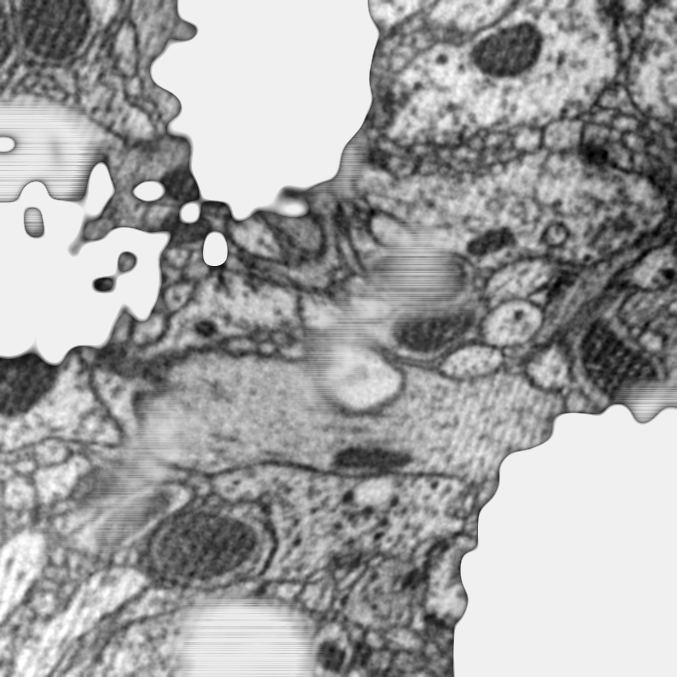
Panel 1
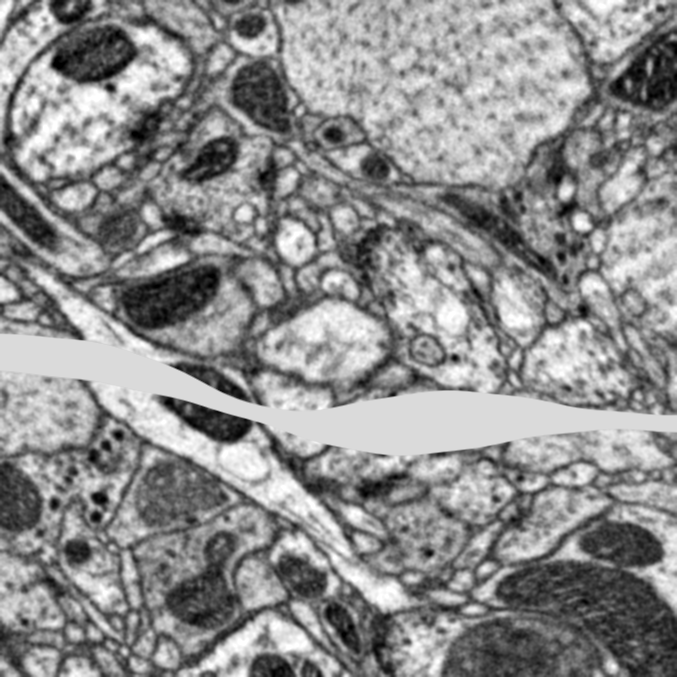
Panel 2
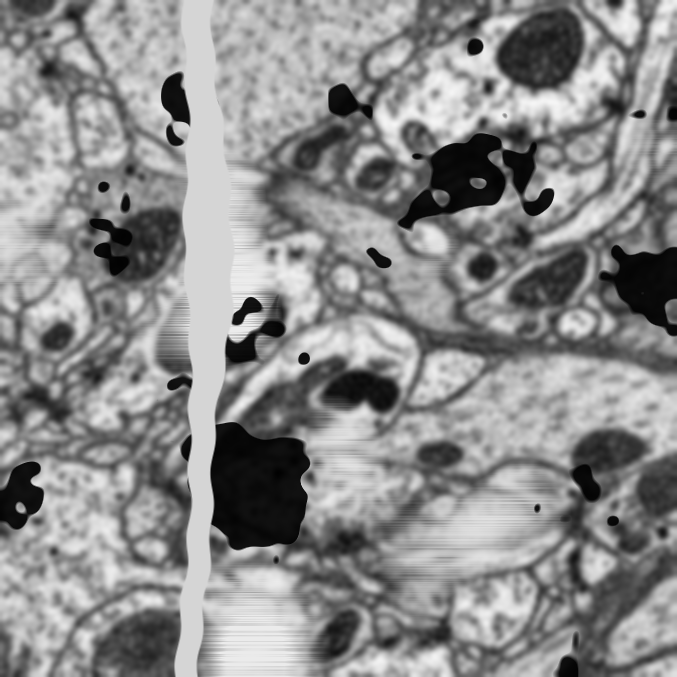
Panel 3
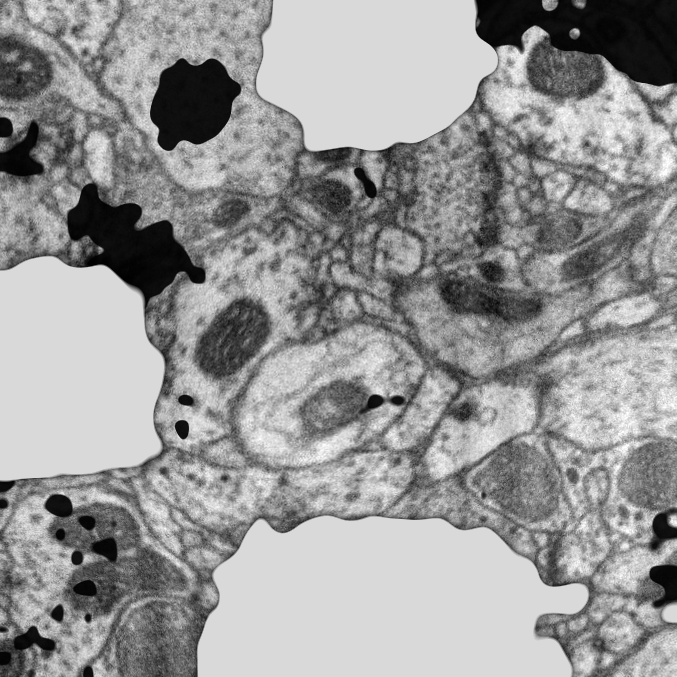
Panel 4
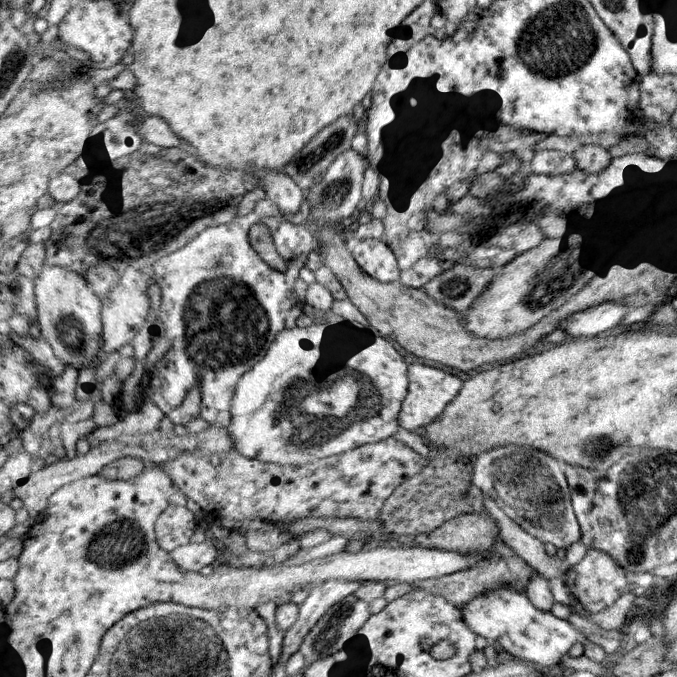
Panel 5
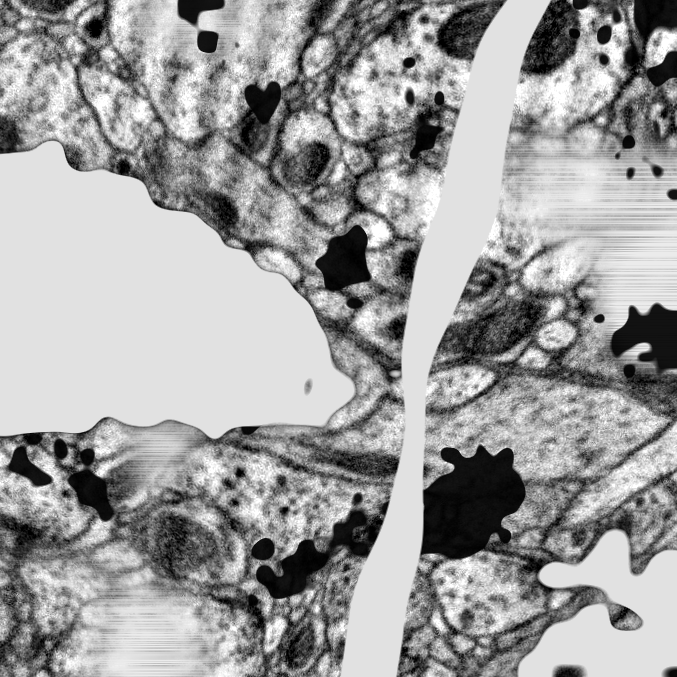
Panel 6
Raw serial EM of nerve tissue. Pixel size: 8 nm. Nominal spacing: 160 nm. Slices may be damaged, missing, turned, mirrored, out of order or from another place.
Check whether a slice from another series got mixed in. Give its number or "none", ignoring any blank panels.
none

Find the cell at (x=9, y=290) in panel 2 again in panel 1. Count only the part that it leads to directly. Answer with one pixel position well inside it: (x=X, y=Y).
(x=513, y=323)

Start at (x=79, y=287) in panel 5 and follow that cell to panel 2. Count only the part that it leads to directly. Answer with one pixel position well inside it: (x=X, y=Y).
(x=581, y=365)

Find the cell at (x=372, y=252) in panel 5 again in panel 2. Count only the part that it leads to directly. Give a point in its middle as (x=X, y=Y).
(x=295, y=244)

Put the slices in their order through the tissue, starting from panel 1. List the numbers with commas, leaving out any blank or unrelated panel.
1, 6, 3, 5, 4, 2

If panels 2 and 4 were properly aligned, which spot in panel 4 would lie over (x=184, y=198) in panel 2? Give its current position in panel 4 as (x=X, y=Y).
(x=493, y=220)

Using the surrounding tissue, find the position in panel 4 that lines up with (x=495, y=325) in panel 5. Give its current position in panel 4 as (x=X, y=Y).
(x=507, y=320)

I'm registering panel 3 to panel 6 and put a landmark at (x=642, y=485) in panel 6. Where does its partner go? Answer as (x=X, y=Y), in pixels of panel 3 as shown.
(x=647, y=488)

